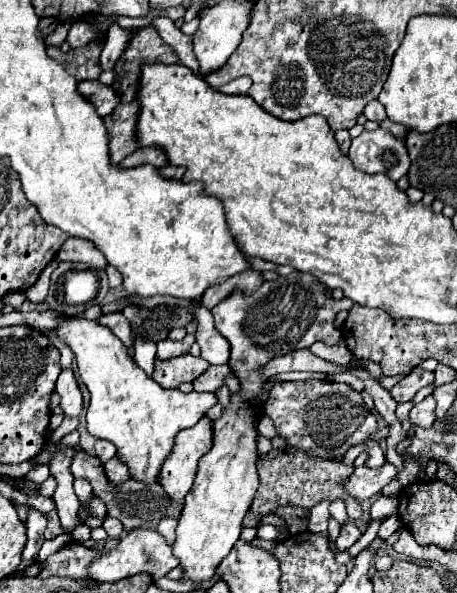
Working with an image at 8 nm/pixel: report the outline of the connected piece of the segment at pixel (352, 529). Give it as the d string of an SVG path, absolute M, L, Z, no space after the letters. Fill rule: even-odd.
M344 524L342 532L340 532L340 538L336 540L338 550L348 550L360 536L362 536L362 532L360 532L360 528L356 524Z

